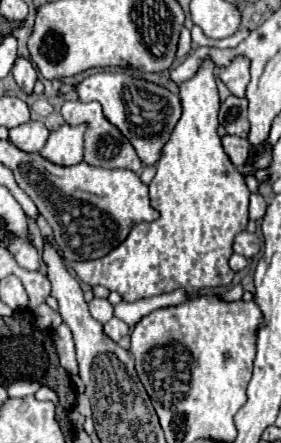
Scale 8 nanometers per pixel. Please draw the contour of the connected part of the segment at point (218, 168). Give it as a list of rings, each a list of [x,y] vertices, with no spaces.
[[[206,60],[194,78],[180,84],[182,118],[164,146],[156,176],[150,182],[150,204],[160,212],[160,218],[136,224],[128,238],[104,258],[72,262],[82,282],[90,286],[102,284],[118,292],[126,302],[152,298],[176,288],[186,288],[188,294],[194,288],[196,294],[202,288],[228,286],[232,282],[234,272],[228,266],[228,258],[232,256],[234,236],[248,226],[250,192],[216,134],[220,100],[214,70],[214,64]]]

